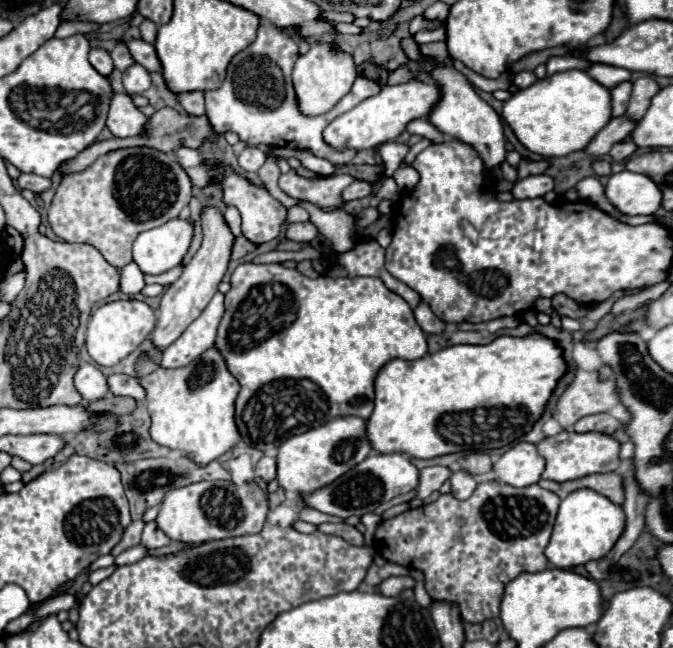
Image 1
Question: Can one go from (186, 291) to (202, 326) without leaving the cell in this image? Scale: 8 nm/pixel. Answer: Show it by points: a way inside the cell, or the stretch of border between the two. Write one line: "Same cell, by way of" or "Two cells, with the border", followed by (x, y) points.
Two cells, with the border (162, 352), (182, 336), (185, 329), (204, 312), (210, 300), (218, 291)

